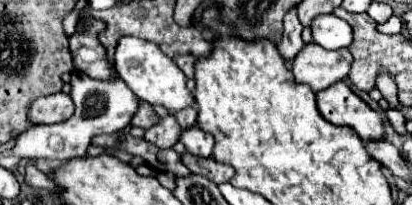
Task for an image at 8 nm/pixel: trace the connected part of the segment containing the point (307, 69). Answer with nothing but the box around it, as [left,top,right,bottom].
[292,43,352,91]

